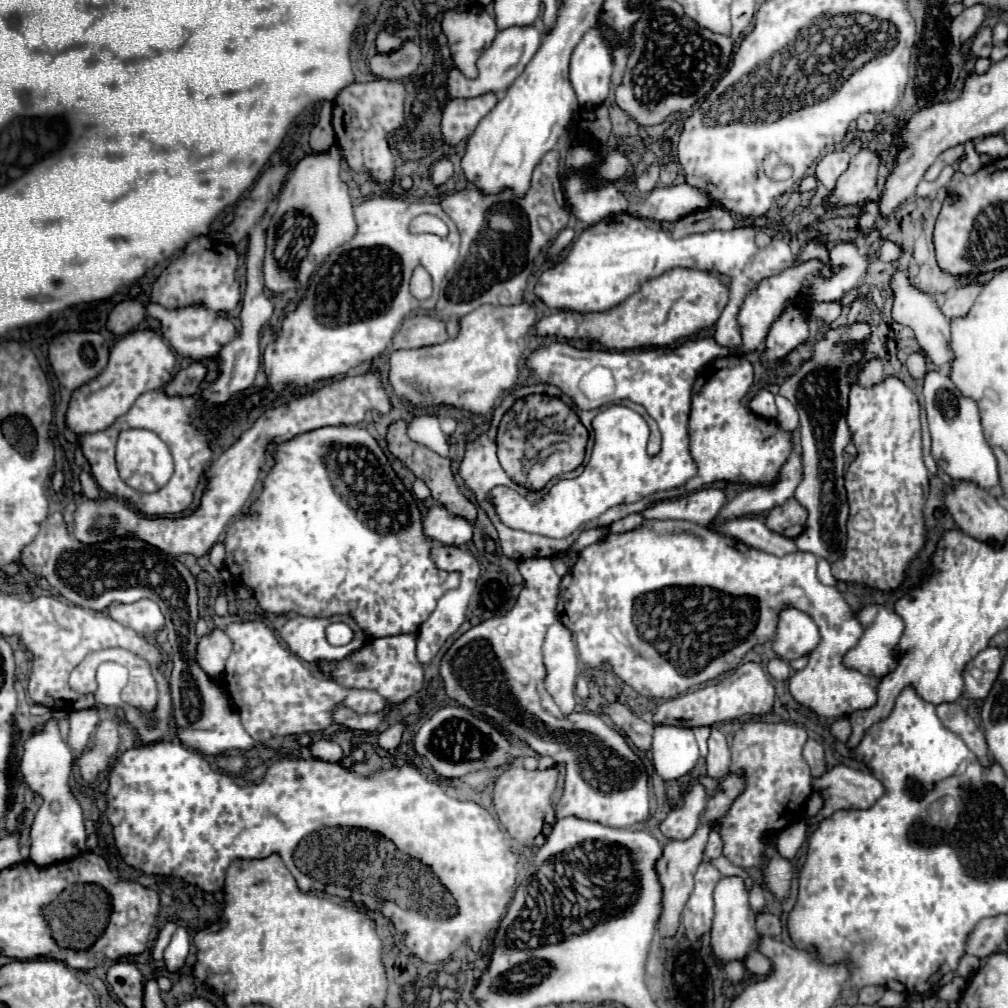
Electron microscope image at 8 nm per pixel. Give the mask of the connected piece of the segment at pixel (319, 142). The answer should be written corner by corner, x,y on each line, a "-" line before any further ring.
326,102
324,108
322,108
322,112
320,112
318,124
310,130
310,148
314,152
326,150
334,142
334,130
332,130
330,118
332,118
332,104

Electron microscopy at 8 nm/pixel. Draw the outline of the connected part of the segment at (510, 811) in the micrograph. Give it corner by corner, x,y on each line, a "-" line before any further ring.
514,764
514,766
506,768
498,776
498,780
494,784
494,808
496,808
496,814
502,822
502,826
520,844
532,846
534,838
542,832
544,814
552,808
550,800
552,800
552,794
554,794
554,788
556,788
556,778
558,778
556,768
550,768
550,770
544,770
544,772
540,772
540,770
528,772
520,764

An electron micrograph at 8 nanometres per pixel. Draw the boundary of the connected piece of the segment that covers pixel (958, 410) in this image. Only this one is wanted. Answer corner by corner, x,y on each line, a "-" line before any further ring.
928,372
924,380
924,402
926,402
926,418
932,436
932,456
938,466
952,480
970,480
990,490
1000,484
998,462
992,454
990,444
984,438
978,404
972,398
962,396
962,392
952,384
948,372

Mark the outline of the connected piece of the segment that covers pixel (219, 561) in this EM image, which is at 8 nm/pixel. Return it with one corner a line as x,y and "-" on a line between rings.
216,543
210,550
208,556
210,562
217,568
221,569
224,566
225,547
223,543

